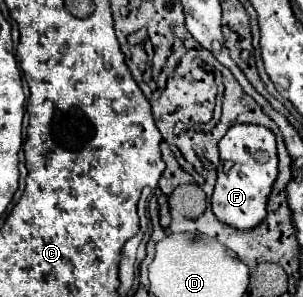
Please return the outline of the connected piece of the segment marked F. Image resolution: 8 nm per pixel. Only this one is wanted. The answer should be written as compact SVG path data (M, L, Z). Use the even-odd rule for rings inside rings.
M233 125L225 137L219 141L221 167L217 175L217 185L211 195L211 209L215 217L235 229L253 229L267 215L267 199L277 179L277 147L275 135L261 125ZM231 159L235 167L223 171L223 163Z

